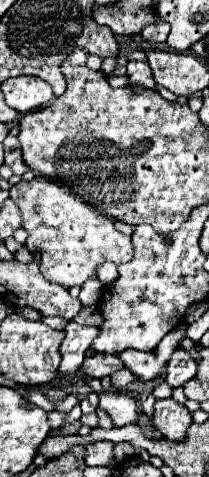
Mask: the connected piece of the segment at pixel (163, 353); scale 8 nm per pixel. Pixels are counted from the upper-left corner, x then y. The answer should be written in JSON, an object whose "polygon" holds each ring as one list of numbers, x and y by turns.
{"polygon":[[177,325,173,331,169,331,161,343,157,345,155,351,137,351,135,349,126,349,119,354,129,371,137,375,139,381,153,381,161,369,167,365,171,353,179,347,181,339,185,339,185,325]]}

